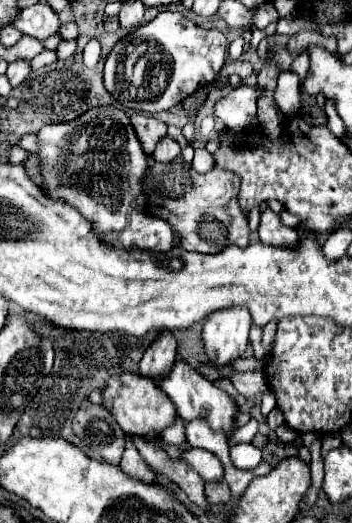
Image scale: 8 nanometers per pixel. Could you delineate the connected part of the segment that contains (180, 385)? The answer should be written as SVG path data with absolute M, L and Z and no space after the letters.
M177 359L177 365L173 365L173 373L169 377L165 377L165 381L161 381L159 389L171 399L171 403L175 405L175 411L181 419L191 421L191 419L205 419L213 429L223 429L227 437L233 435L233 417L237 413L237 405L235 401L221 389L217 389L211 381L207 381L205 377L201 377L187 361Z

